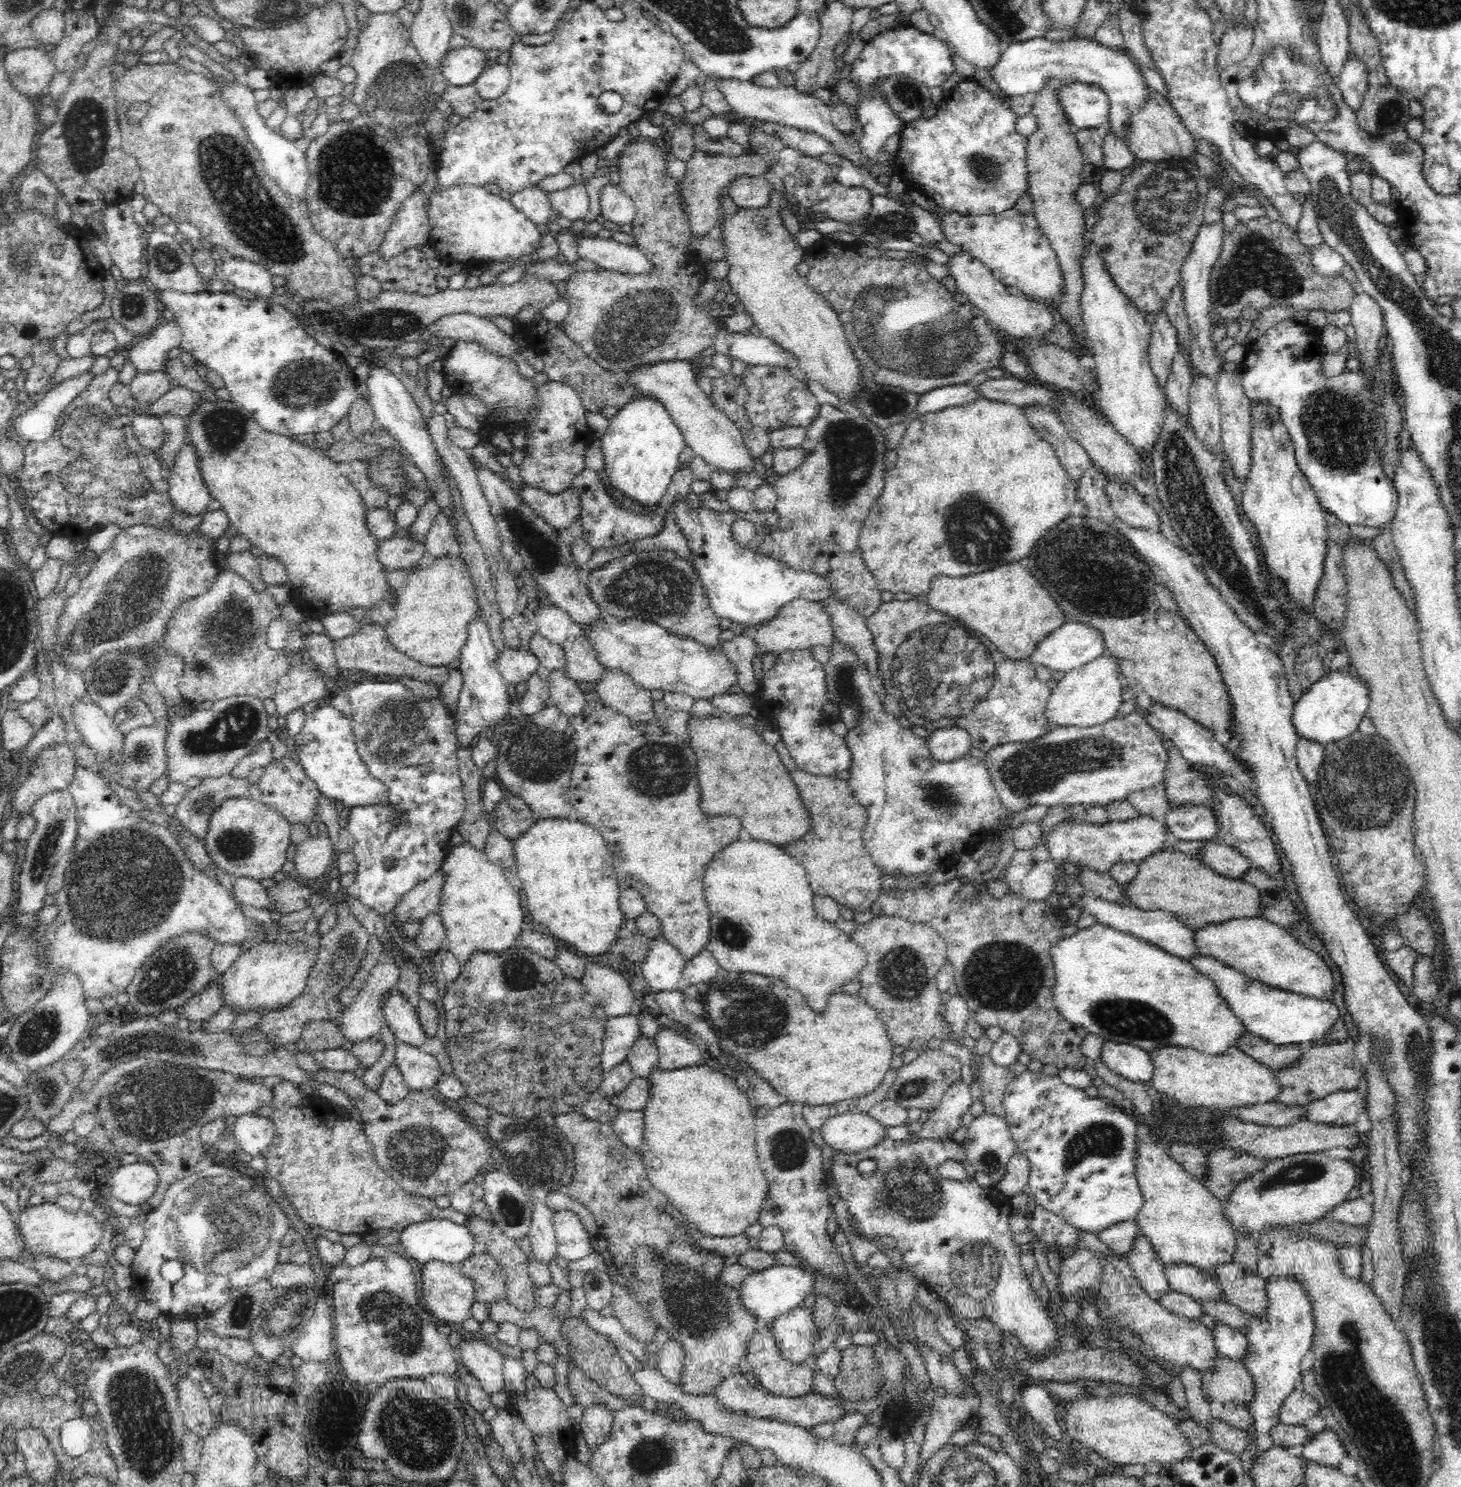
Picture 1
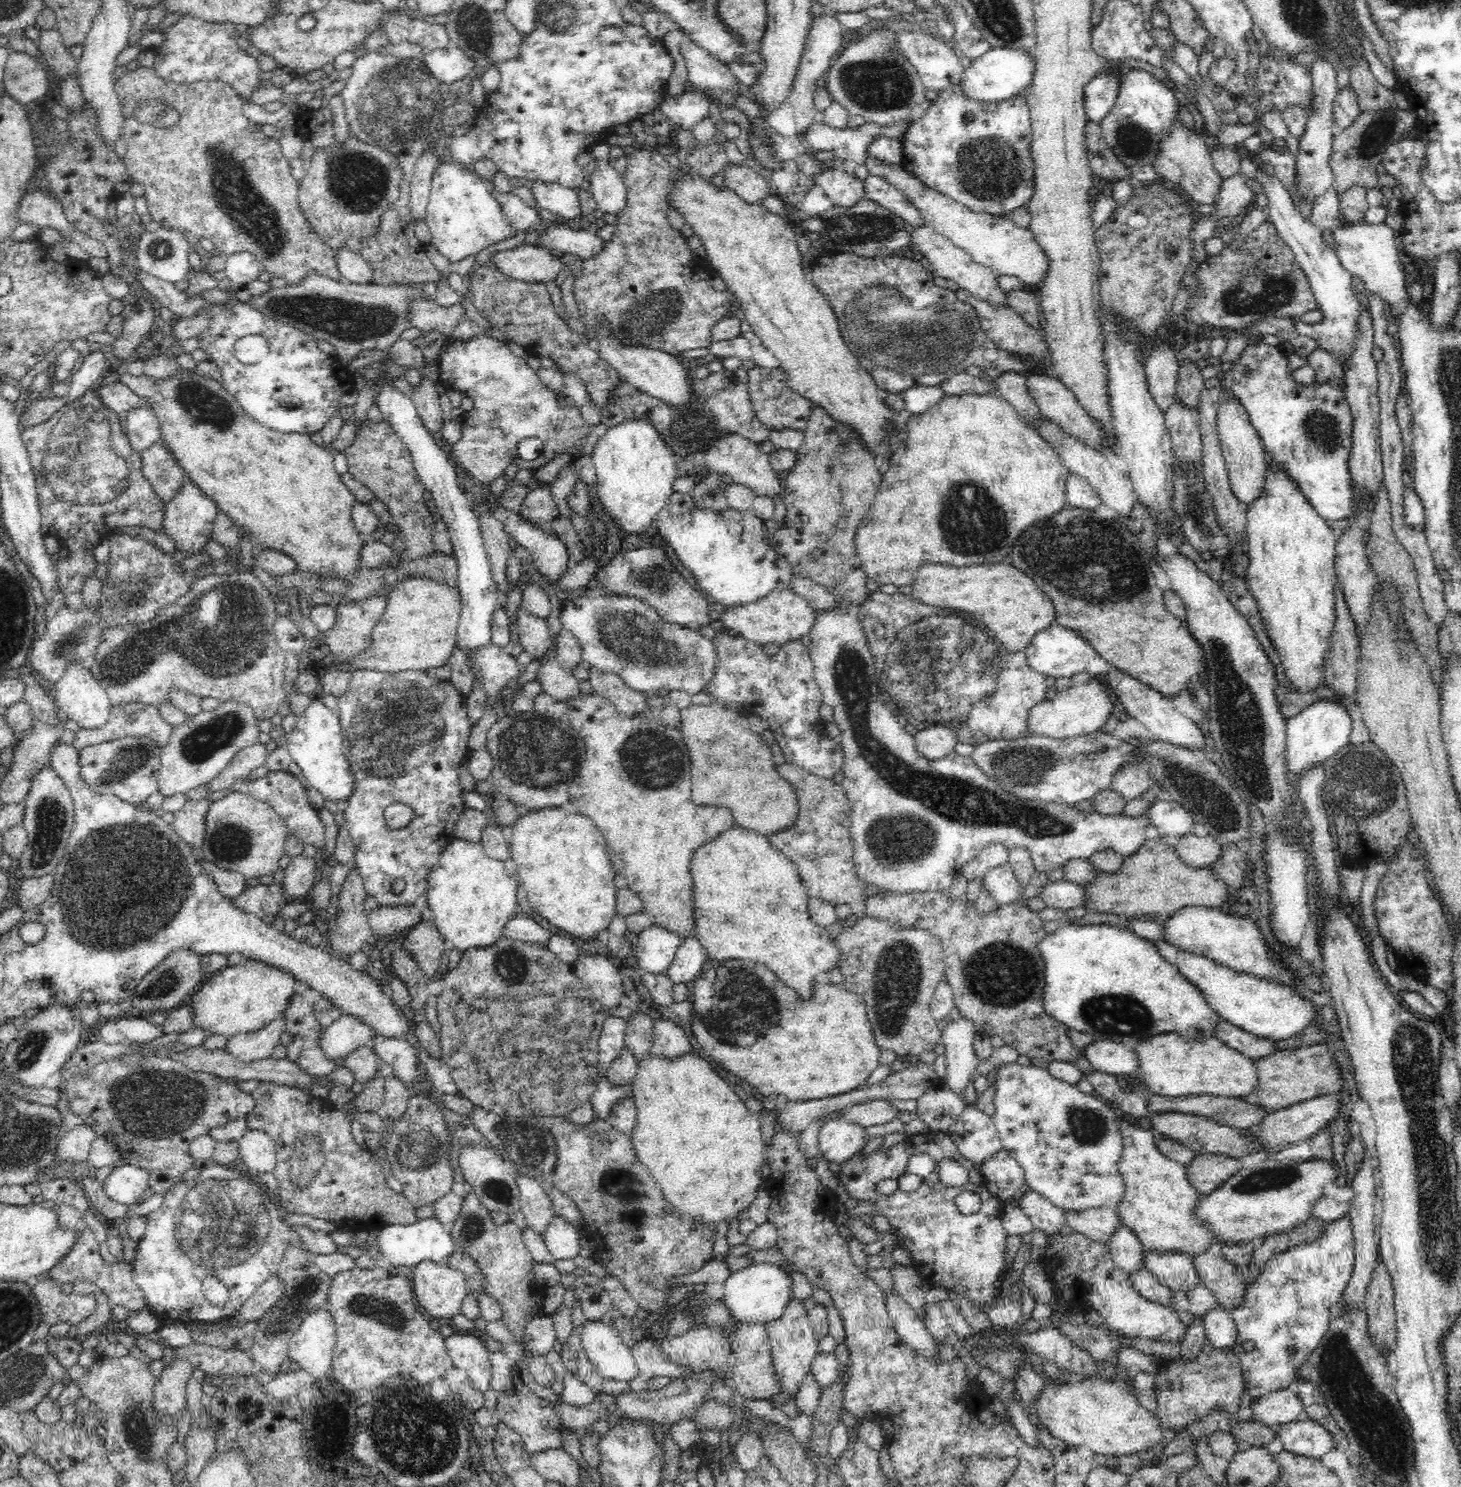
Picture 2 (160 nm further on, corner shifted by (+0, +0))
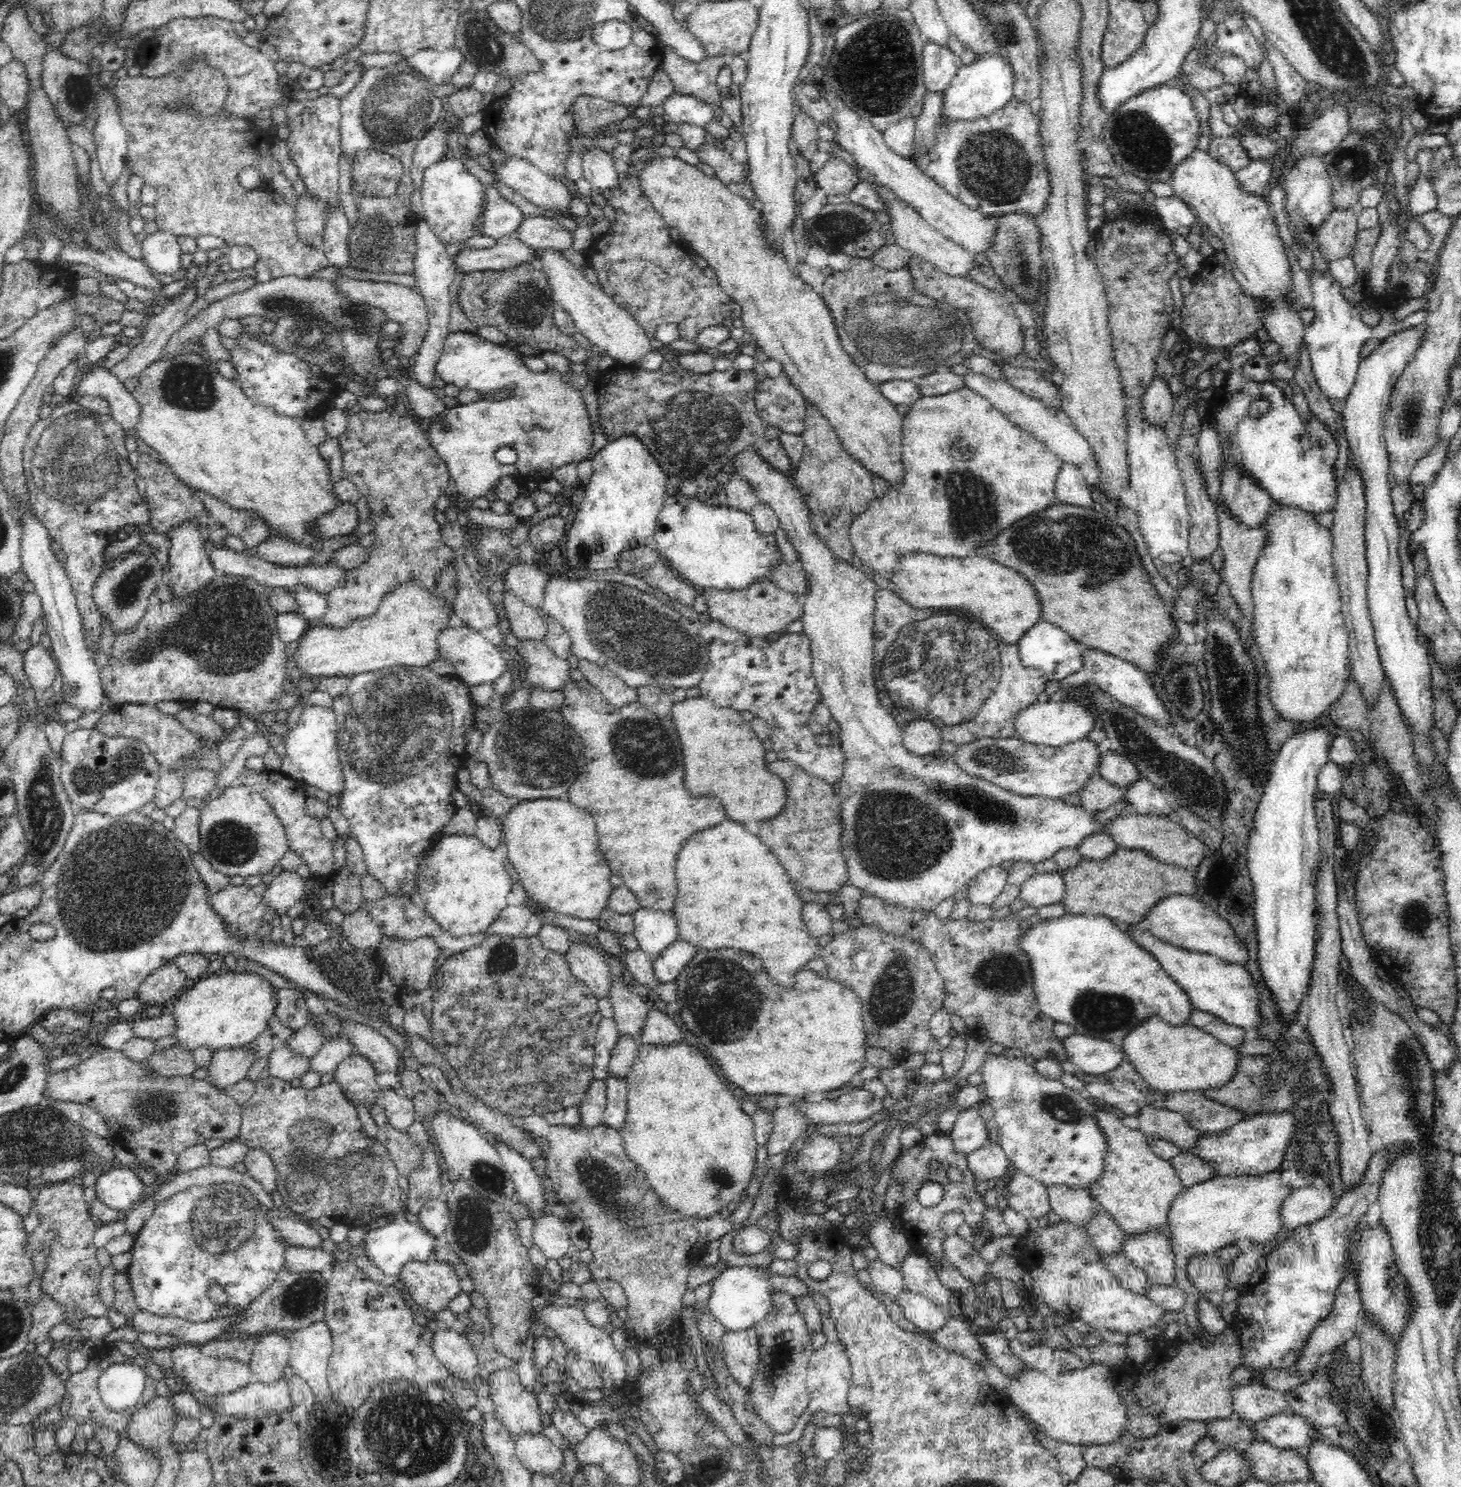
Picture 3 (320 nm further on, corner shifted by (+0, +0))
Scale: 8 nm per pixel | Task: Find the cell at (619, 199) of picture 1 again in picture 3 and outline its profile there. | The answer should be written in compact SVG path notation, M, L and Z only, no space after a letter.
M598 147L586 148L581 158L583 177L591 183L592 191L612 190L619 185L621 174L615 169L611 154Z

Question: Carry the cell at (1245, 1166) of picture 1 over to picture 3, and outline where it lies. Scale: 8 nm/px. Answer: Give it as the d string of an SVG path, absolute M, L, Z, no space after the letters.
M1182 1150L1169 1162L1175 1167L1175 1171L1186 1189L1218 1176L1217 1172L1209 1165L1209 1162L1206 1164L1201 1158L1194 1156L1188 1150Z

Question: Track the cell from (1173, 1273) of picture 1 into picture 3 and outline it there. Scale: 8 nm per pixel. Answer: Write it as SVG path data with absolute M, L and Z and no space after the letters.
M1128 1234L1123 1240L1122 1252L1136 1268L1147 1274L1150 1284L1176 1284L1175 1256L1170 1239L1164 1234Z

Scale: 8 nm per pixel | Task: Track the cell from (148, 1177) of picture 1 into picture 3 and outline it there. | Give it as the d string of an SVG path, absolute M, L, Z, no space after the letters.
M113 1165L97 1178L95 1191L98 1200L124 1214L143 1198L147 1189L131 1169Z

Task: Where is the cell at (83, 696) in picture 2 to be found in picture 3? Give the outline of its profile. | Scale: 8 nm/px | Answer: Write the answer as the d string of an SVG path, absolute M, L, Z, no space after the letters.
M18 502L16 515L18 526L21 526L21 568L27 574L28 580L35 584L33 602L46 615L53 654L57 657L63 675L63 687L58 700L81 708L85 713L94 712L104 703L106 696L102 689L100 668L86 646L81 615L63 567L64 561L59 555L53 554L48 530L44 529L44 524L40 523L31 506Z

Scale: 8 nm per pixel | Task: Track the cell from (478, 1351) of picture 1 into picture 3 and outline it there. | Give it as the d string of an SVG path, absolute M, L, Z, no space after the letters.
M439 1327L434 1331L432 1346L435 1357L452 1374L458 1374L462 1380L478 1374L477 1351L460 1330Z

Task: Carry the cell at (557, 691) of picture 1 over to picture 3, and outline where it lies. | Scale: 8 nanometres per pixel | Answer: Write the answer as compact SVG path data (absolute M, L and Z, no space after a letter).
M513 639L516 652L524 660L527 670L526 678L532 686L547 691L562 690L566 681L572 680L569 674L568 661L560 659L556 653L548 648L544 641L520 641Z

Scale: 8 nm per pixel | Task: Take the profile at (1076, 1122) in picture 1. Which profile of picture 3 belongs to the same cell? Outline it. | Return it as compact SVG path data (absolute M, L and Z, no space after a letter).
M988 1052L980 1070L986 1088L985 1102L993 1108L994 1120L1000 1130L1000 1138L995 1142L1006 1152L1012 1166L1044 1186L1064 1185L1091 1194L1090 1186L1096 1186L1096 1182L1100 1182L1098 1178L1104 1174L1108 1150L1106 1135L1096 1120L1096 1110L1100 1107L1094 1108L1086 1097L1082 1098L1072 1088L1066 1088L1060 1080L1040 1075L1034 1066L1022 1058L1009 1058Z

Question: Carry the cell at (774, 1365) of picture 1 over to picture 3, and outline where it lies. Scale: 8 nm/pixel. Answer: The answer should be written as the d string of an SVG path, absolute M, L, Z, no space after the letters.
M755 1327L743 1331L728 1331L723 1334L723 1358L729 1373L745 1392L750 1392L751 1382L758 1374L761 1351L759 1333Z

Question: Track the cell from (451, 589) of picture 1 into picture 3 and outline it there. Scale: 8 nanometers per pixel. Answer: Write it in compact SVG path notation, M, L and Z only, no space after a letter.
M410 580L410 582L404 582L404 584L398 585L391 593L388 593L387 596L380 602L378 611L374 616L370 618L364 618L363 620L358 620L348 624L348 628L342 630L342 632L335 632L330 628L325 628L324 624L316 623L309 624L307 631L295 642L294 647L296 650L292 651L291 657L294 658L296 662L296 668L303 673L304 677L311 678L312 676L315 680L319 680L321 677L326 676L356 676L356 674L362 674L365 672L372 672L375 670L380 670L383 668L388 668L391 666L409 666L409 667L425 667L430 664L430 662L437 660L442 657L439 654L439 643L438 638L442 634L443 630L446 629L447 620L455 613L455 608L452 602L449 602L444 595L439 593L434 593L434 591L427 590L426 587L422 585L422 582L416 580Z

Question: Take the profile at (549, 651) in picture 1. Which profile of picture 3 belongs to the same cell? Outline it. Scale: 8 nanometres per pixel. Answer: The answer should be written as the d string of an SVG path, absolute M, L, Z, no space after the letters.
M508 590L504 594L504 610L511 626L512 637L520 641L542 641L547 636L547 623L536 608L527 606Z

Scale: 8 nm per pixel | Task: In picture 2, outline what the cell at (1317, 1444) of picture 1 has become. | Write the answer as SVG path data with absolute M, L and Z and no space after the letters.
M1312 1419L1288 1422L1276 1430L1276 1437L1284 1449L1297 1456L1318 1460L1334 1450L1332 1434Z

